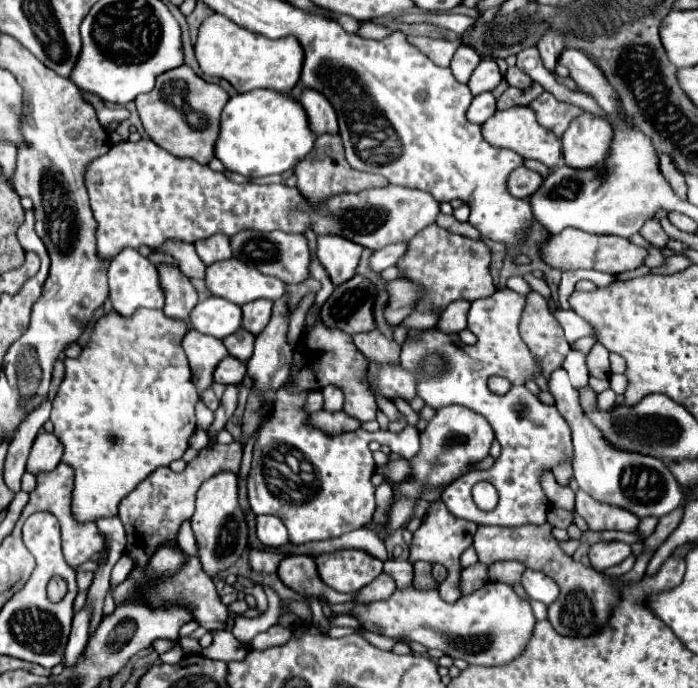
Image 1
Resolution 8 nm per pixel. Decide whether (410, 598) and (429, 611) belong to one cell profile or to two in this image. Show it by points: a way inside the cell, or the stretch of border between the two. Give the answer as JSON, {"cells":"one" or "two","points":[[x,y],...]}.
{"cells":"one","points":[[420,601]]}

